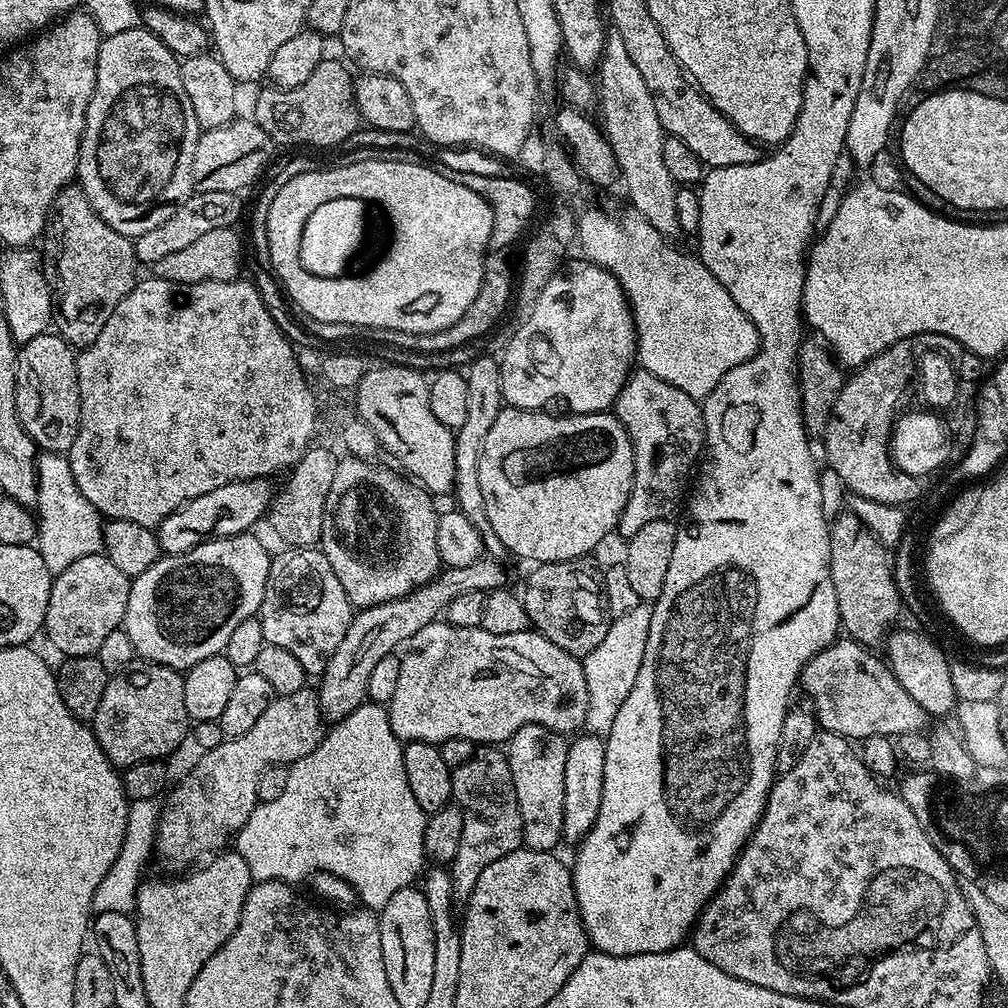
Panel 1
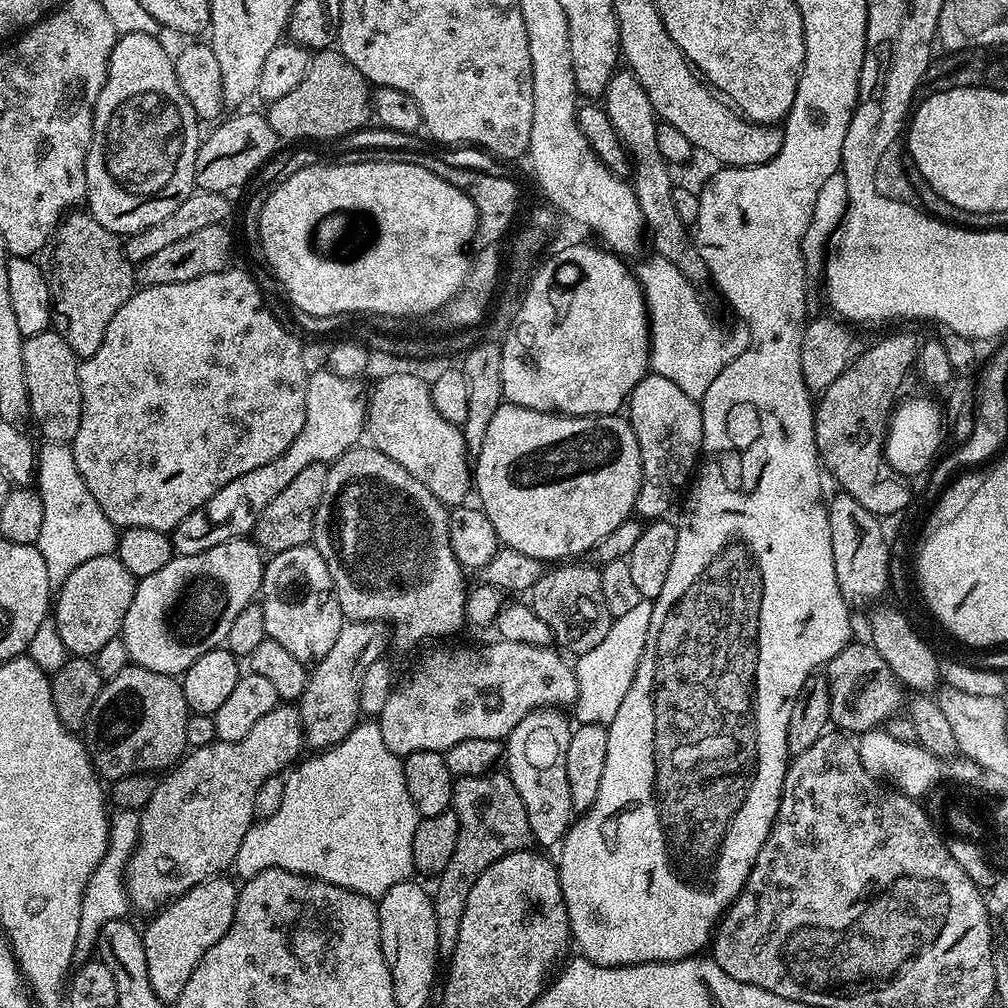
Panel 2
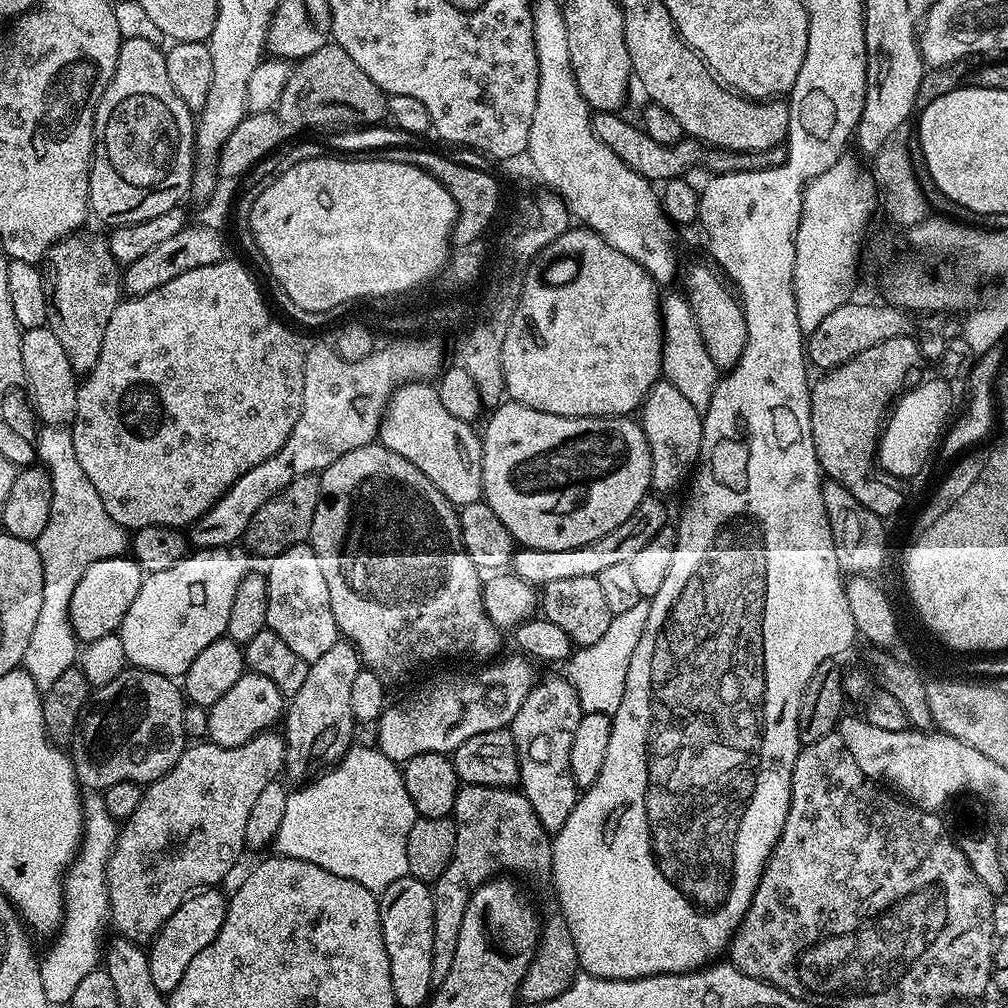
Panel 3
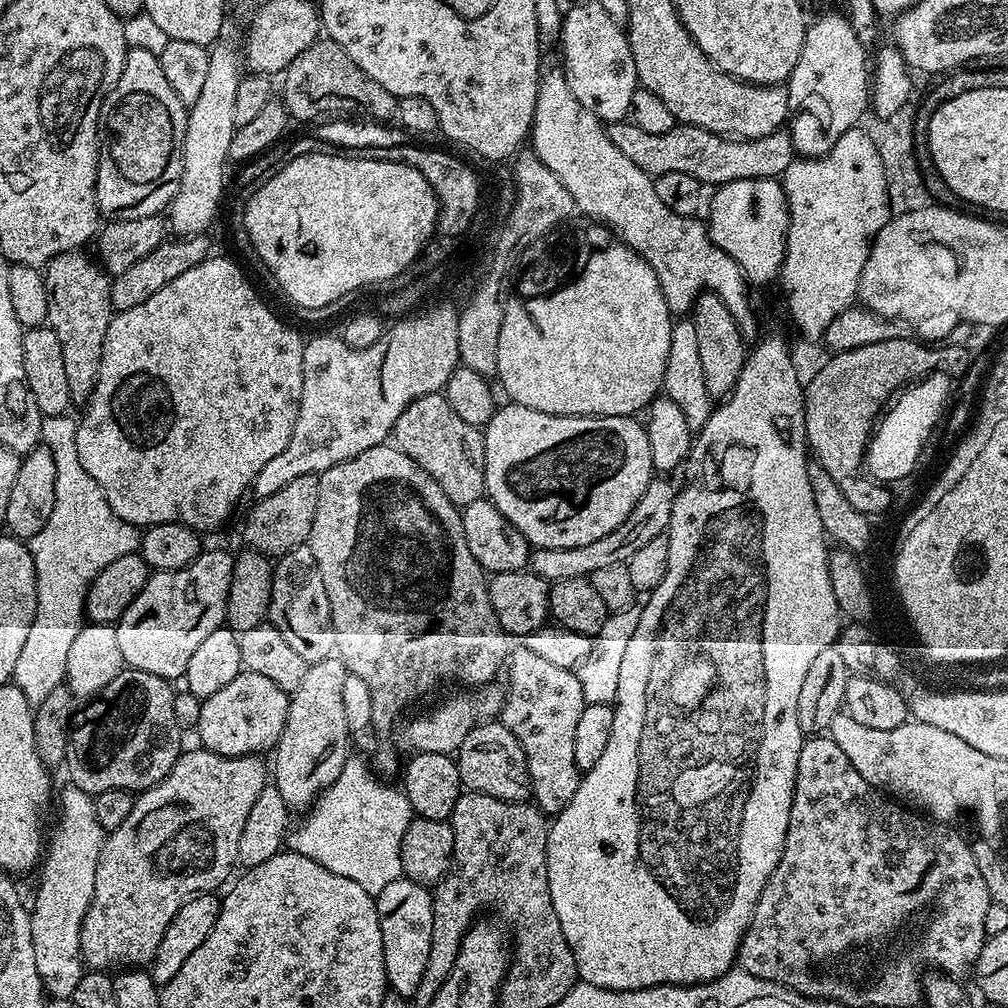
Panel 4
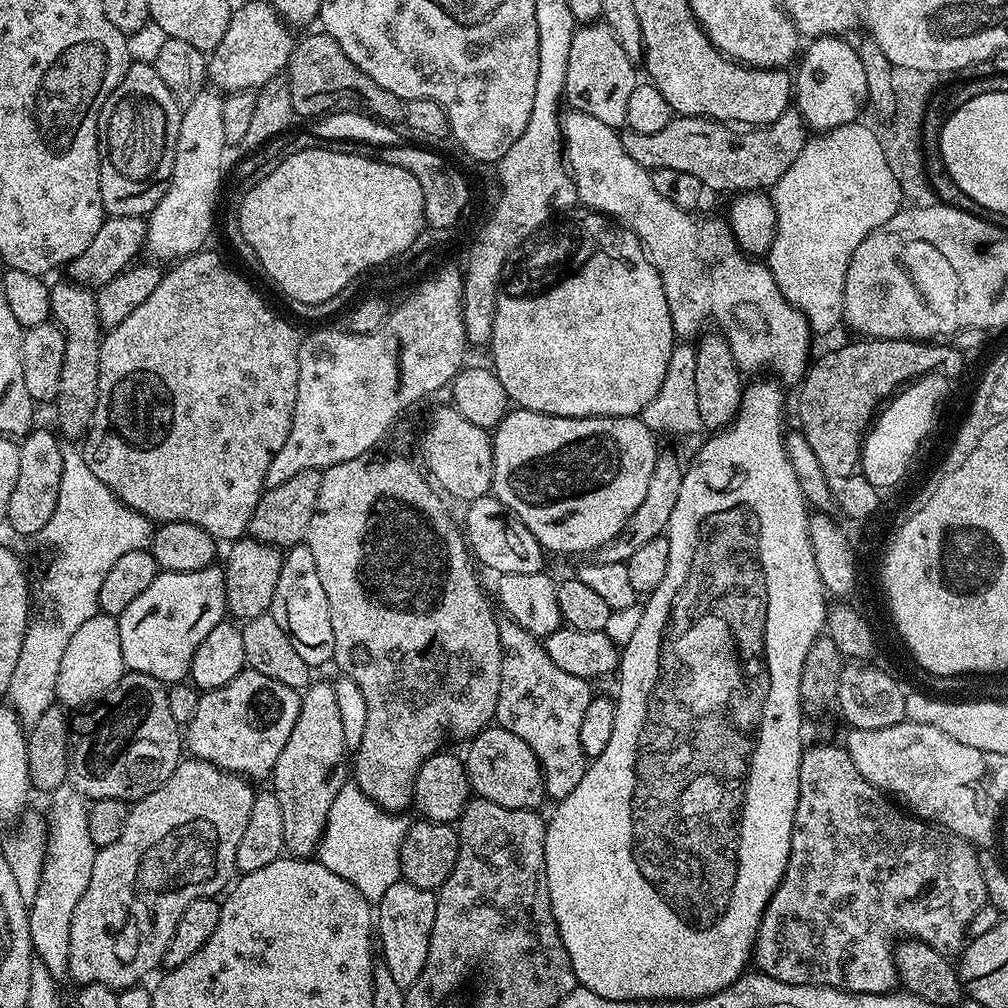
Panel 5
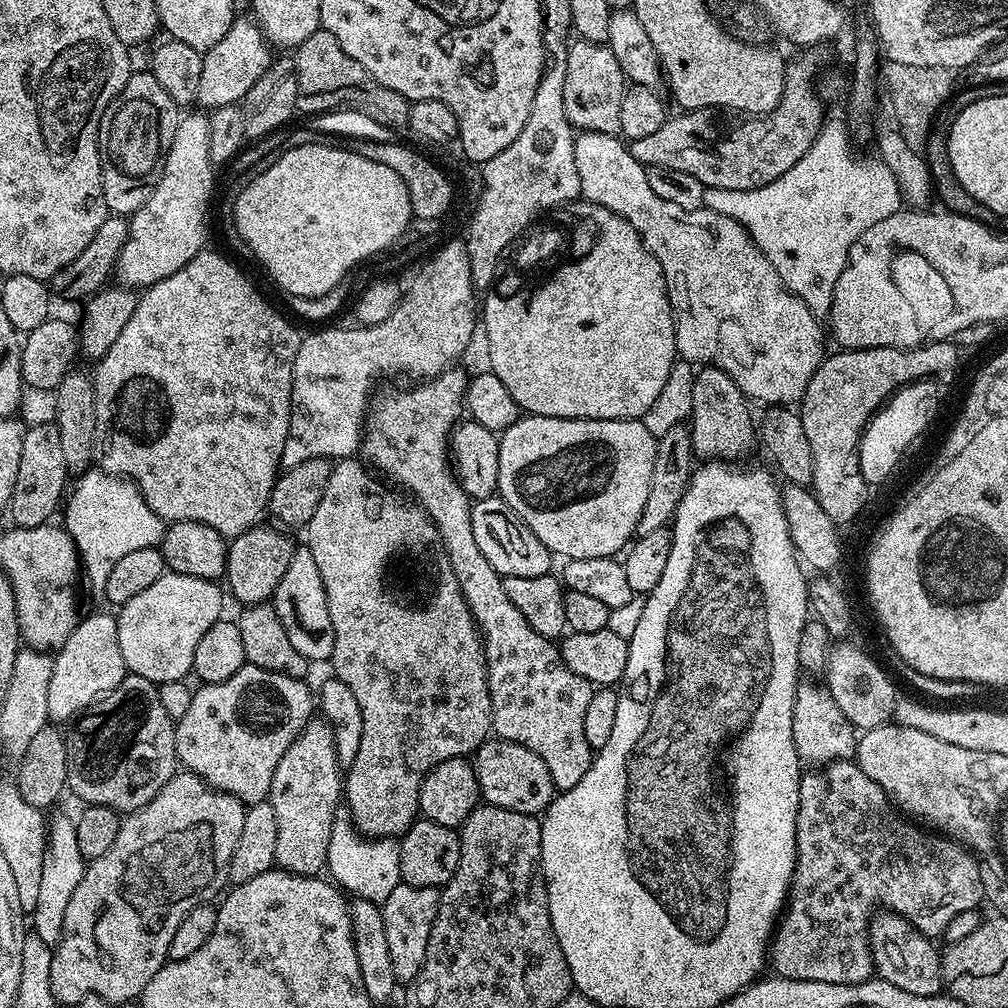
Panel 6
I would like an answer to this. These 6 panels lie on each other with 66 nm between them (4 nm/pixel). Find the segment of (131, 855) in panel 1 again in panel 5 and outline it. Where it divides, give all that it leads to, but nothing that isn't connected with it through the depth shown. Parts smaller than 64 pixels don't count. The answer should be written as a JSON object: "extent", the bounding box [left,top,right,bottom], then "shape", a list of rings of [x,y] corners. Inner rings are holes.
{"extent":[28,782,98,978],"shape":[[[65,782],[51,789],[48,800],[48,841],[42,862],[42,882],[38,882],[38,894],[28,908],[29,932],[35,959],[57,978],[68,975],[70,958],[70,922],[74,918],[74,906],[78,898],[86,894],[90,882],[90,870],[94,870],[94,858],[98,851],[90,842],[90,829],[86,826],[88,804],[74,785]]]}

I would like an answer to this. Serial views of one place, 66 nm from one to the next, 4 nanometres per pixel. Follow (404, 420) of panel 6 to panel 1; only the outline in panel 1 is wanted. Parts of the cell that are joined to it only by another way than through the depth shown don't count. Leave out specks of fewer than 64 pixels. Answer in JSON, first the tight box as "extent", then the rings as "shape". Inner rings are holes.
{"extent":[506,724,569,852],"shape":[[[527,724],[507,741],[506,755],[514,778],[514,794],[518,794],[518,810],[522,814],[523,847],[543,852],[556,852],[562,844],[562,805],[566,795],[566,754],[569,741],[546,726]]]}

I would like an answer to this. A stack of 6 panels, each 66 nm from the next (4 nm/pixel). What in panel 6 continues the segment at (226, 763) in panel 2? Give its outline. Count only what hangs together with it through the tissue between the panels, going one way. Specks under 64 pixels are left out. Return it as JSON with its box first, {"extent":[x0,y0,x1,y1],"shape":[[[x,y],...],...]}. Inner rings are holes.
{"extent":[50,770,245,1006],"shape":[[[180,770],[150,802],[146,802],[146,806],[121,819],[118,838],[114,838],[106,854],[85,867],[82,882],[78,882],[78,890],[74,890],[66,906],[62,934],[52,948],[50,962],[50,990],[57,1005],[74,1006],[82,1002],[86,994],[98,994],[113,1006],[120,1006],[143,994],[146,982],[168,963],[170,941],[182,918],[186,918],[196,904],[215,901],[225,891],[224,884],[229,883],[230,858],[242,834],[245,811],[245,804],[236,796],[217,792],[192,772]]]}

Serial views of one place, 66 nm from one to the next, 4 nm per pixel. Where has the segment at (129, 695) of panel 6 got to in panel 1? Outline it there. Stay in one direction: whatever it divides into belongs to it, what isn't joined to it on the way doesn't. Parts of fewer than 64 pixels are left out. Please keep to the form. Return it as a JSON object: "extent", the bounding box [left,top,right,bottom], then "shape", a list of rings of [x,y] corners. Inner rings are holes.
{"extent":[90,663,190,770],"shape":[[[145,663],[140,667],[144,668],[133,667],[109,679],[106,690],[102,690],[102,702],[98,702],[98,710],[90,721],[98,746],[102,746],[108,761],[120,770],[138,762],[164,760],[190,736],[183,675],[161,664]]]}

